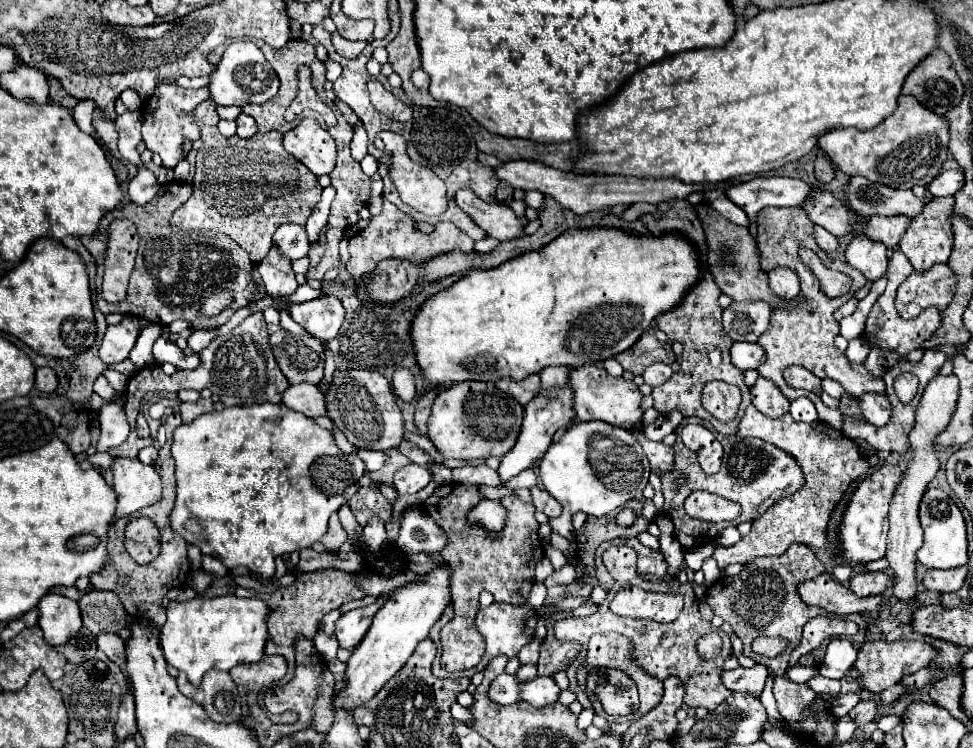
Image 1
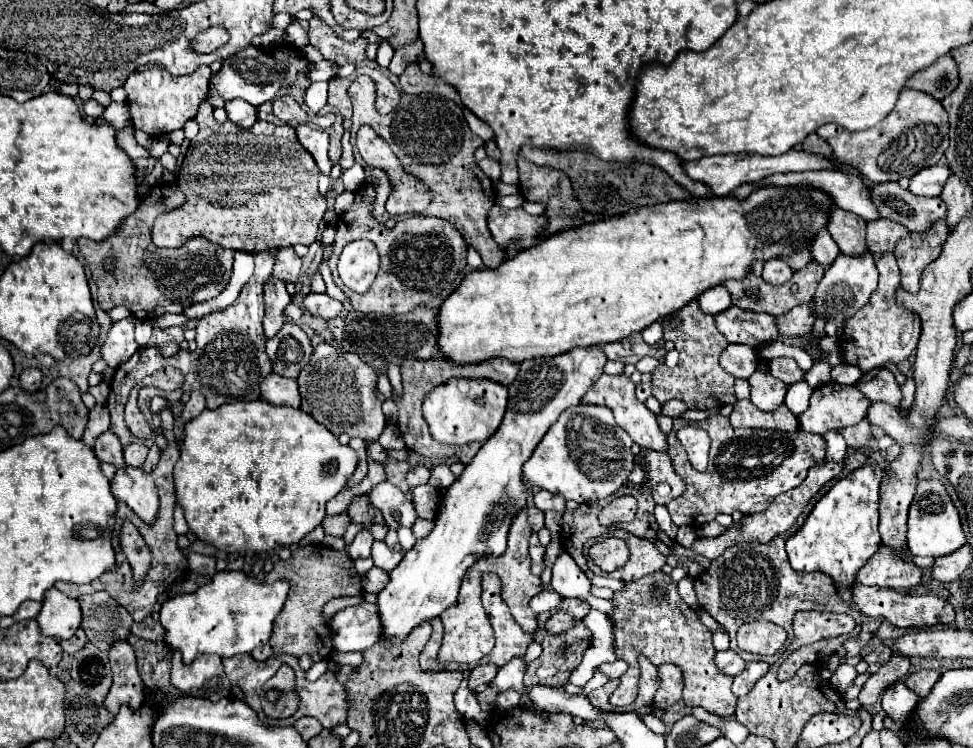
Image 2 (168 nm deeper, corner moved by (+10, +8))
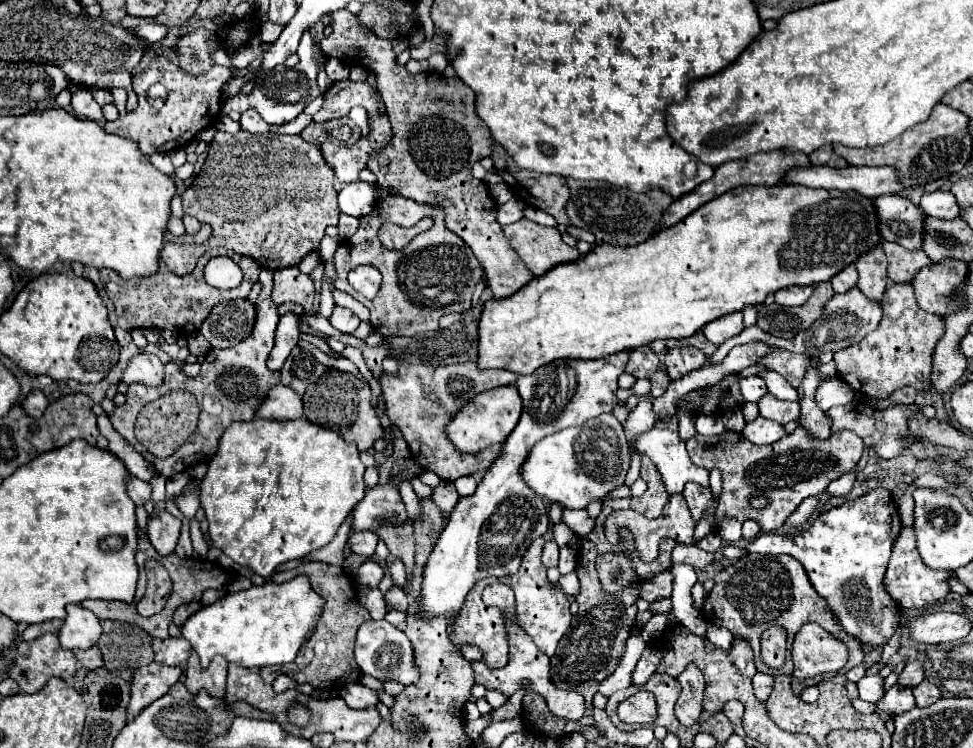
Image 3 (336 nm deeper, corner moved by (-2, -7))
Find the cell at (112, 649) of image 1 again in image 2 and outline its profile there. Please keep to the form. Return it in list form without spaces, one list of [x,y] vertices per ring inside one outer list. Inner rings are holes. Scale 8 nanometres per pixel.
[[[118,640],[108,650],[110,664],[112,664],[112,688],[104,700],[108,712],[112,716],[118,714],[122,704],[128,704],[130,710],[138,710],[144,698],[144,682],[136,668],[134,648],[126,640]]]

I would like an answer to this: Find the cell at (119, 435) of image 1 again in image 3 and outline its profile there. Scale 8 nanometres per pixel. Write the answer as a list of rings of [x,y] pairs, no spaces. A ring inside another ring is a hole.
[[[136,477],[128,479],[128,497],[136,503],[136,505],[146,505],[146,501],[152,497],[152,487],[146,481],[140,481]]]

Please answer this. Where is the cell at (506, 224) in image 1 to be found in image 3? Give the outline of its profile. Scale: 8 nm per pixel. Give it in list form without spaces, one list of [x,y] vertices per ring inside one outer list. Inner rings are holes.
[[[530,219],[504,225],[502,231],[536,277],[542,277],[560,263],[572,263],[580,257],[576,247],[568,247],[562,241],[558,229],[542,227]]]

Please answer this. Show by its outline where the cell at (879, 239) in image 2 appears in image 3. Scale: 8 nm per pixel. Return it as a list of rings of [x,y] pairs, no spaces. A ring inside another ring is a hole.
[[[884,241],[882,247],[888,257],[888,277],[894,283],[910,283],[922,267],[932,265],[924,251],[906,251],[898,243],[888,241]]]

